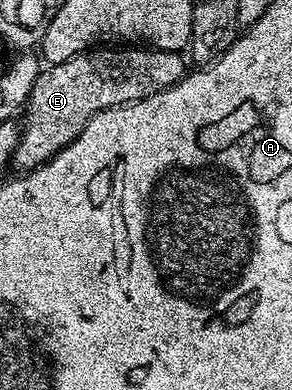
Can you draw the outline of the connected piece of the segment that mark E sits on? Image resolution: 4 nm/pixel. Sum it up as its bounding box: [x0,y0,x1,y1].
[23,46,187,140]

